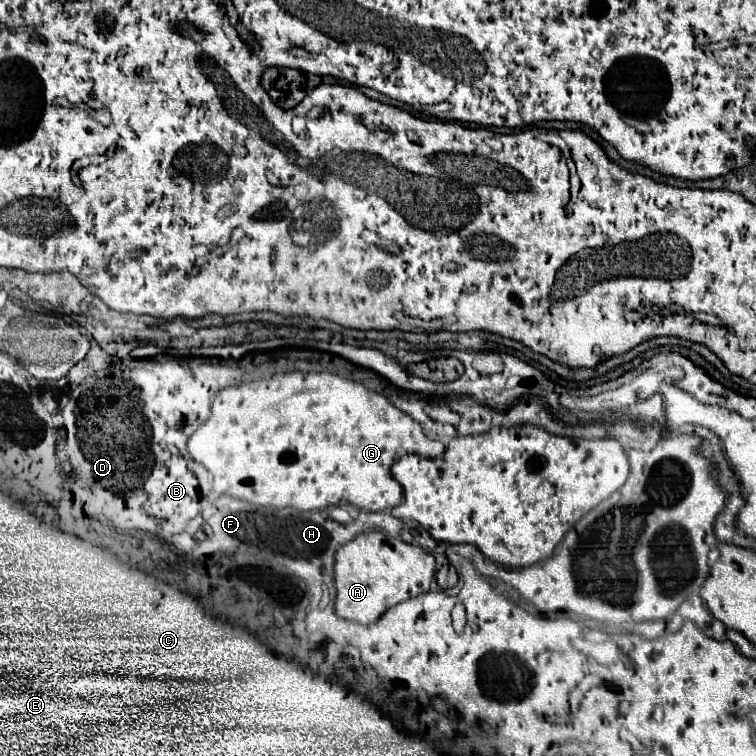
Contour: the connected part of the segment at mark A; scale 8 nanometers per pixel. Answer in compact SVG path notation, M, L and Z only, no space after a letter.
M363 532L335 552L335 612L345 620L373 624L387 608L423 594L435 574L435 558L389 534Z

